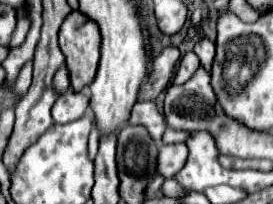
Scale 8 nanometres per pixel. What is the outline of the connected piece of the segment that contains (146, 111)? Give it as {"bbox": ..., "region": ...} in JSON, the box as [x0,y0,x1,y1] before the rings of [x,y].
{"bbox":[128,101,166,145],"region":[[[144,101],[144,103],[138,103],[136,107],[133,107],[128,122],[133,125],[144,125],[148,129],[148,133],[152,135],[152,139],[158,145],[162,145],[160,141],[162,141],[162,135],[166,129],[166,121],[158,113],[158,109],[152,101]]]}

